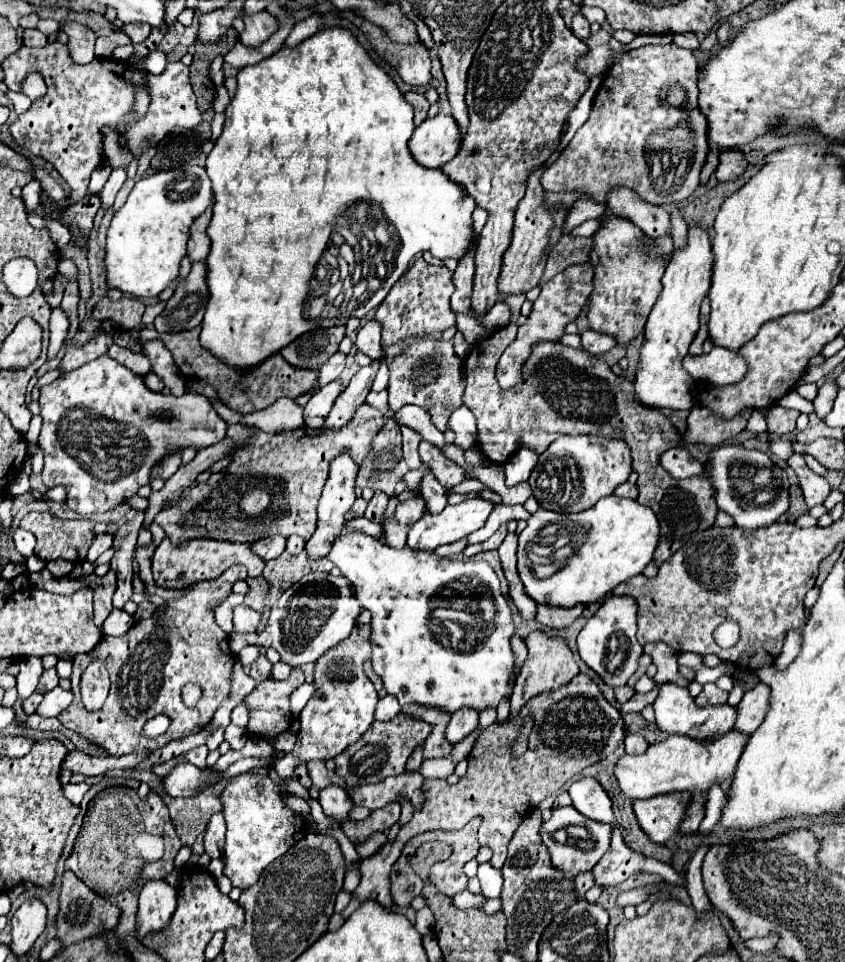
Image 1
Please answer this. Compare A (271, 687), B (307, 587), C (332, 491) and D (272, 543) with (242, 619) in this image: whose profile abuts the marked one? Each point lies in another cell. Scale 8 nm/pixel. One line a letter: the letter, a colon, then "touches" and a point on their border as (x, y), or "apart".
A: apart
B: touches (244, 632)
C: apart
D: apart

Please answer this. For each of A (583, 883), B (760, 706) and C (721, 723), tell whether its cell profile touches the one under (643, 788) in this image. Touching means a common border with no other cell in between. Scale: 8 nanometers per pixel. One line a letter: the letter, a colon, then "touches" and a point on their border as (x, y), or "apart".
A: apart
B: touches (741, 732)
C: touches (699, 738)

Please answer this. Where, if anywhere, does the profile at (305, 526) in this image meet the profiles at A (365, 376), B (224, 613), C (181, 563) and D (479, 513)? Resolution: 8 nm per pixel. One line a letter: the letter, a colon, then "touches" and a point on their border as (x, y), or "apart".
A: touches (348, 423)
B: apart
C: touches (212, 539)
D: apart

